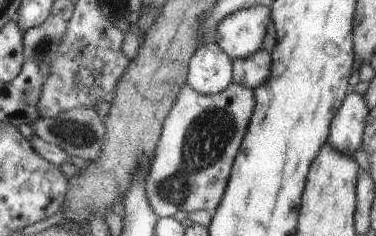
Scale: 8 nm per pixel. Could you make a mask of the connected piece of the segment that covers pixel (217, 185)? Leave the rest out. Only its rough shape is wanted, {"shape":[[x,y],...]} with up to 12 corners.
{"shape":[[180,89],[144,192],[158,218],[216,209],[253,106]]}

